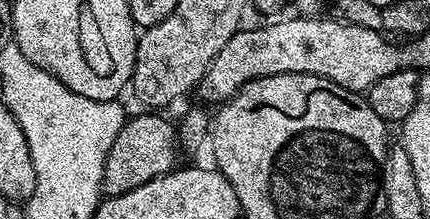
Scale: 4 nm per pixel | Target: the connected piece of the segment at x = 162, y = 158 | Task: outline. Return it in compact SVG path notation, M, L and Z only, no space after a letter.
M144 114L125 119L110 154L106 154L103 191L108 196L121 196L130 190L138 190L146 182L164 176L177 167L177 125L168 121L164 114Z

